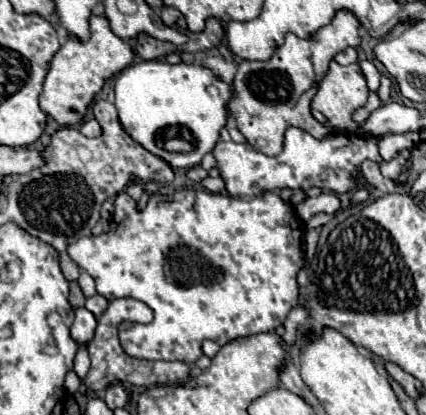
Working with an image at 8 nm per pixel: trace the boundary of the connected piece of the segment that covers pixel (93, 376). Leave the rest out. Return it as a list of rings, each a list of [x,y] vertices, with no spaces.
[[[117,298],[109,304],[105,314],[97,320],[95,338],[87,344],[91,368],[85,378],[85,384],[91,390],[103,390],[115,380],[119,380],[123,384],[133,384],[133,386],[157,386],[157,384],[183,384],[183,382],[187,382],[189,366],[185,362],[149,362],[149,360],[131,358],[123,352],[119,338],[117,338],[117,326],[119,326],[119,322],[123,322],[131,314],[153,314],[153,310],[145,302],[139,306],[139,302],[133,298]]]

